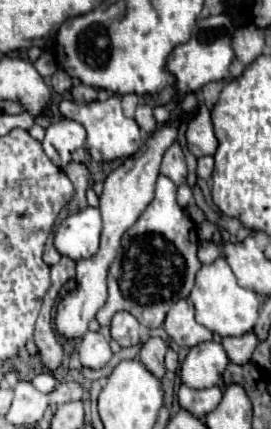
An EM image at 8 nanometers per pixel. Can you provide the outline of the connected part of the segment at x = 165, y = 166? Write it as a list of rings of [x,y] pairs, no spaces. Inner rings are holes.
[[[174,142],[166,154],[164,154],[164,160],[162,160],[162,166],[160,166],[160,174],[168,176],[176,186],[182,186],[186,182],[186,160],[184,160],[184,154],[180,150],[180,144]]]

